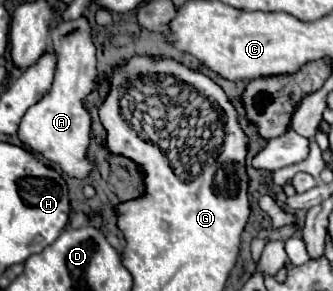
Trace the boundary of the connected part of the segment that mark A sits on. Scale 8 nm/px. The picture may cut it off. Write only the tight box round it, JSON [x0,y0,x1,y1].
[19,18,95,178]

